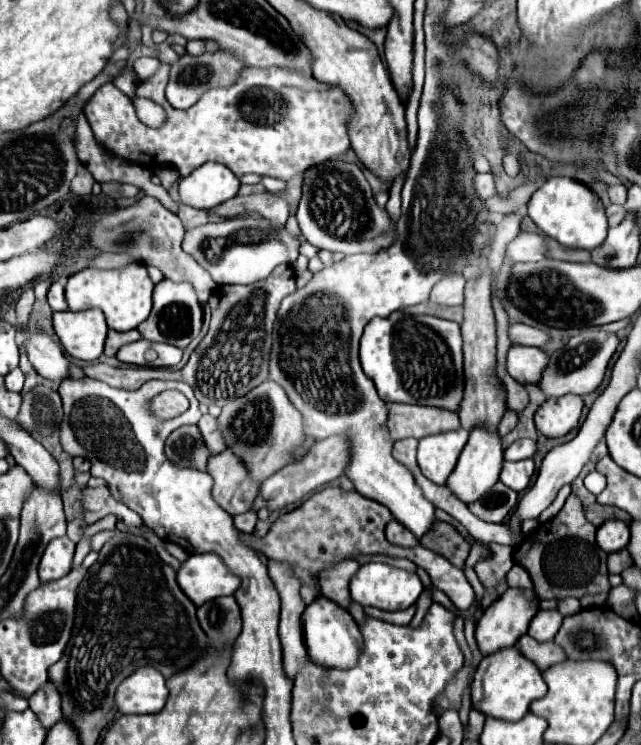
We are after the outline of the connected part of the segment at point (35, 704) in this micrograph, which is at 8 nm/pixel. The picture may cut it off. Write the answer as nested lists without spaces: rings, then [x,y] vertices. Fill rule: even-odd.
[[[46,681],[40,687],[40,691],[36,691],[32,695],[32,699],[28,699],[28,701],[30,701],[30,709],[40,717],[40,721],[46,729],[50,729],[56,721],[62,719],[60,693],[52,681]]]

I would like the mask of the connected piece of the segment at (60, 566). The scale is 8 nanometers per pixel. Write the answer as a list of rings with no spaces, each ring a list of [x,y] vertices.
[[[68,537],[52,539],[42,555],[42,561],[38,565],[40,581],[54,581],[72,569],[72,557],[74,557],[74,543]]]

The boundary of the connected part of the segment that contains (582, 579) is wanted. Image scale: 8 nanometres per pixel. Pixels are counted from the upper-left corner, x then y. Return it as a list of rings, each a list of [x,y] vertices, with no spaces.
[[[572,493],[554,519],[540,523],[532,533],[524,535],[522,543],[514,547],[512,559],[528,571],[538,599],[582,597],[610,591],[606,553],[596,545],[594,533],[596,527],[584,517],[582,501]]]

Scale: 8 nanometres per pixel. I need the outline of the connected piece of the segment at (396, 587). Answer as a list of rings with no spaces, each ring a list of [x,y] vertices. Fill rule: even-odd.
[[[366,563],[360,567],[360,571],[352,577],[350,581],[350,597],[362,605],[362,607],[378,607],[384,611],[400,611],[400,609],[408,609],[412,603],[416,603],[416,599],[420,597],[420,593],[424,591],[420,579],[416,573],[408,573],[384,563]]]

